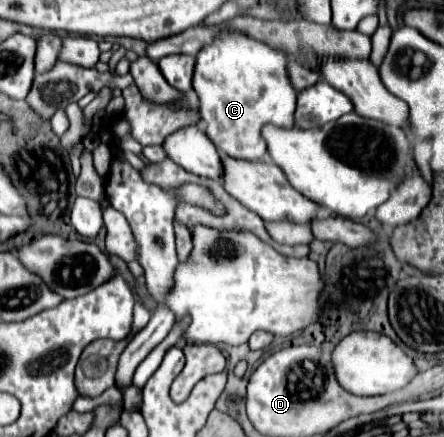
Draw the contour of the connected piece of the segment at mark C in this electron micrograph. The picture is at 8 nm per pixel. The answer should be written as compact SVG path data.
M226 30L210 46L202 48L196 56L196 68L192 86L200 100L200 118L206 122L206 134L214 142L220 154L242 160L264 160L266 142L260 136L264 124L276 126L294 126L294 108L296 108L296 90L292 88L286 72L288 58L280 50L272 50L264 42L252 40L240 32Z

